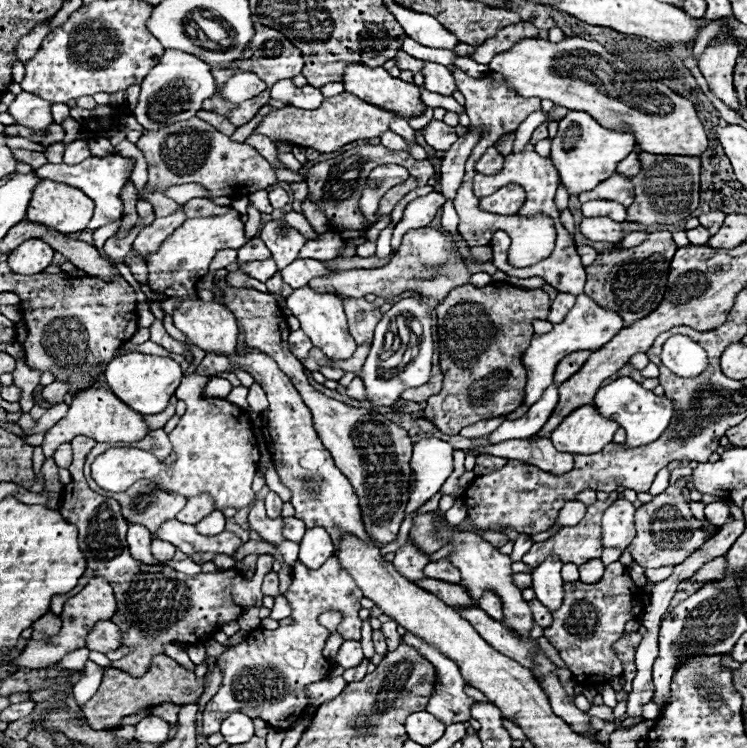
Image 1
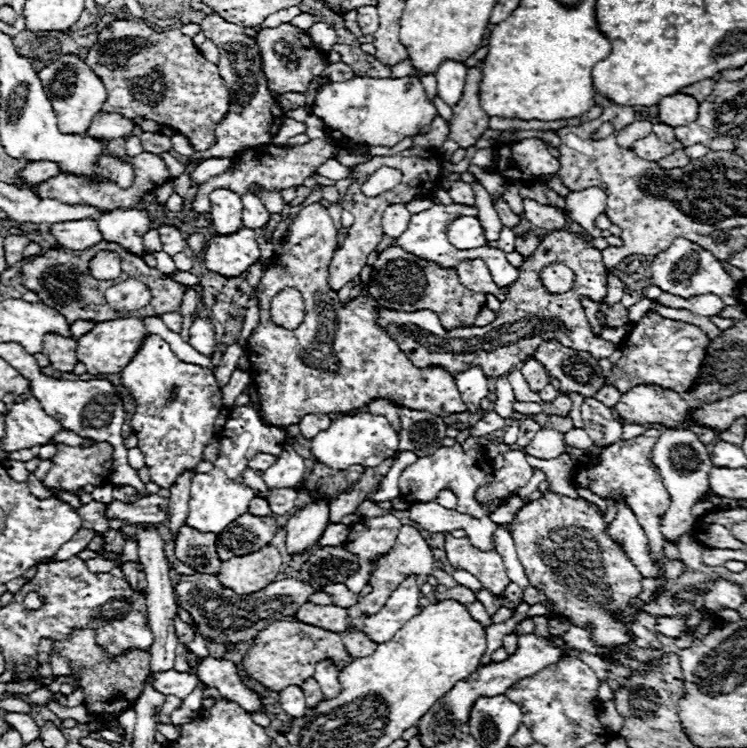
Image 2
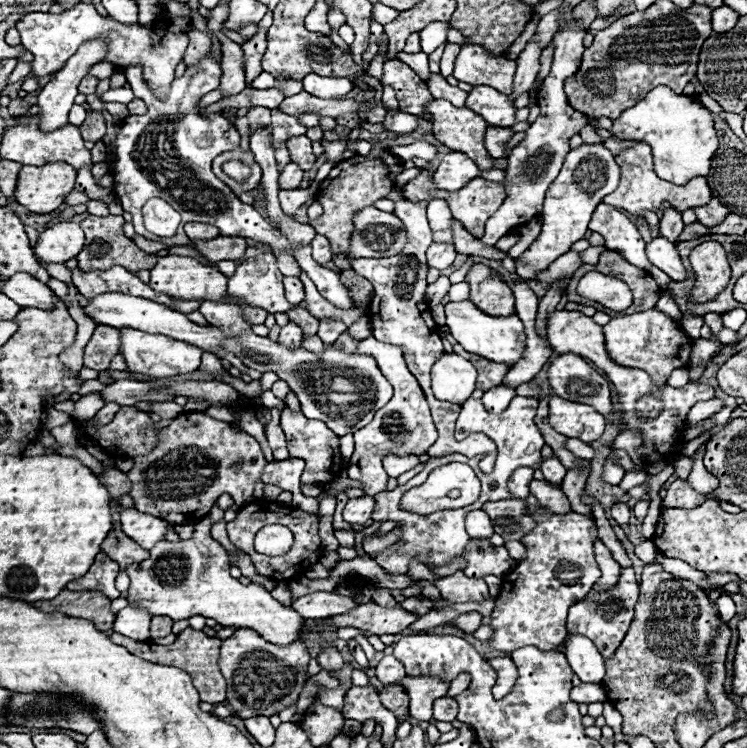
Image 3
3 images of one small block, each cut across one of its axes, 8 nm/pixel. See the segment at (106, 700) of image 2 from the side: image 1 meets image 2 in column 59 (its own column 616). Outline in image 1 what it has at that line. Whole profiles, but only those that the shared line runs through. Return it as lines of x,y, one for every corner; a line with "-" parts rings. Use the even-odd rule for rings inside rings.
636,632
636,634
630,634
630,636
622,636
618,642
614,642
614,652
618,654
618,658
622,660
624,664
624,678
626,678
626,684
624,684
624,692
630,692
630,686
632,686
632,680
636,676
636,666
634,666
634,654
636,654
636,648
640,644
642,636

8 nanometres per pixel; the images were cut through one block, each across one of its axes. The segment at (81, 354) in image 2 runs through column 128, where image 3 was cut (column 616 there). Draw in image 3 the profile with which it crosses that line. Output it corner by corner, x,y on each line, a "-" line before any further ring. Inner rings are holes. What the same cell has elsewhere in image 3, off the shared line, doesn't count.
656,308
612,318
604,326
604,336
606,336
608,354
614,362
618,362
620,366
640,368
648,372
652,378
652,384
658,388
666,386
672,370
690,366
690,352
692,352
694,340
670,316
666,316

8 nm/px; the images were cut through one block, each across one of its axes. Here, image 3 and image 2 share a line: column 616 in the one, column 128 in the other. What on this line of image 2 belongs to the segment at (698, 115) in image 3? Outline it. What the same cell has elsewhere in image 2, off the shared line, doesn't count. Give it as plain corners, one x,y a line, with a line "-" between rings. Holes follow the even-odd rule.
98,112
98,116
94,116
86,134
96,140
110,142
114,138
130,138
132,130
134,130
134,122
130,118
124,118
122,114

